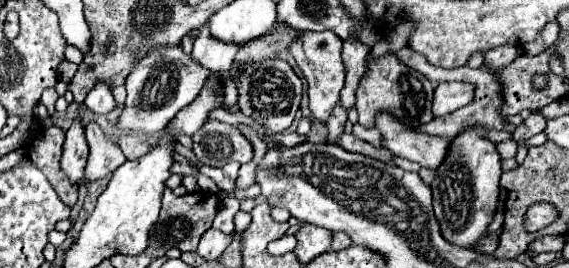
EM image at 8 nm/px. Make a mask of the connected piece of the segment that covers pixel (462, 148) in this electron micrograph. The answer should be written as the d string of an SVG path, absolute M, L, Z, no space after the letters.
M468 127L450 141L448 153L440 167L436 169L434 181L430 183L434 197L434 213L440 223L442 235L460 247L470 247L476 243L490 225L496 199L500 193L500 173L502 157L498 155L496 143L482 135L482 127Z

